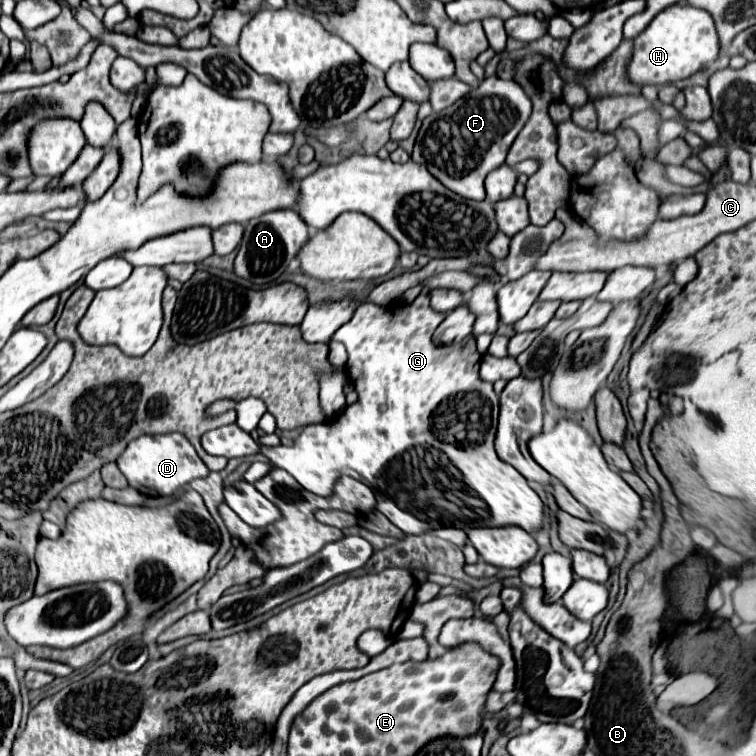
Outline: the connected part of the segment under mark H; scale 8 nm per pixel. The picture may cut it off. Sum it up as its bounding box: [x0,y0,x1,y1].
[628,4,720,84]

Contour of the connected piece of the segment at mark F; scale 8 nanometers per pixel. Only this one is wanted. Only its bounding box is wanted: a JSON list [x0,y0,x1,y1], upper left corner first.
[412,76,532,200]

